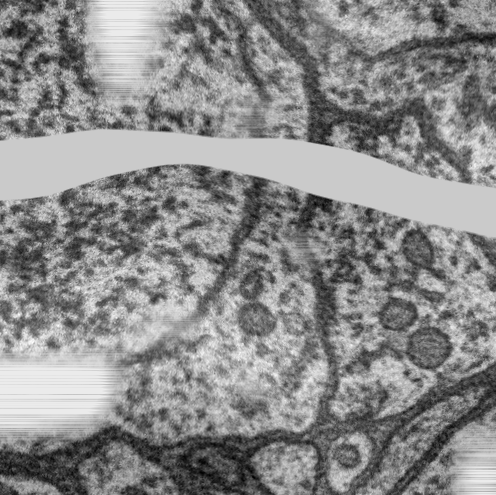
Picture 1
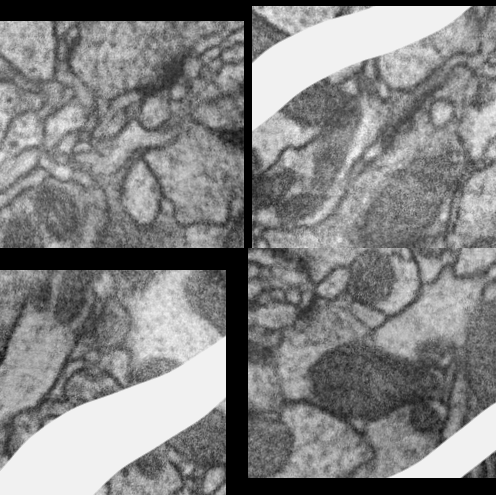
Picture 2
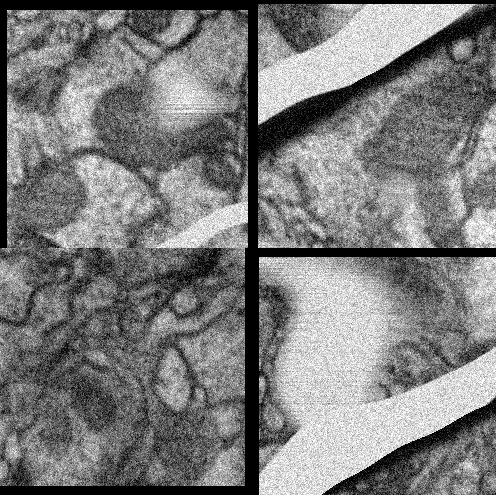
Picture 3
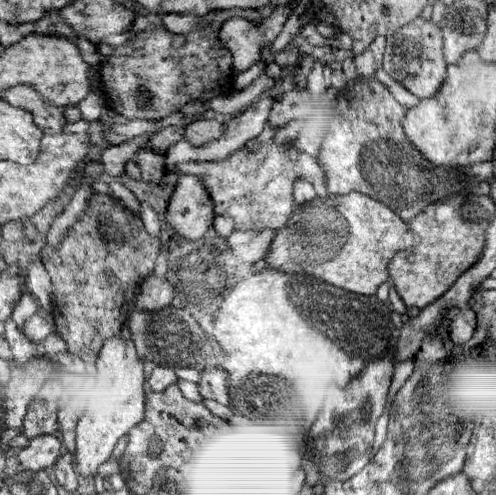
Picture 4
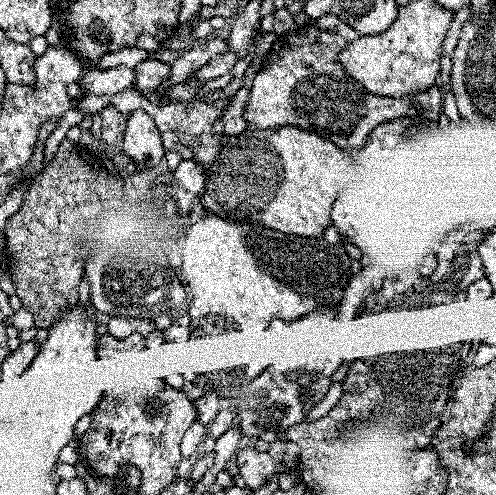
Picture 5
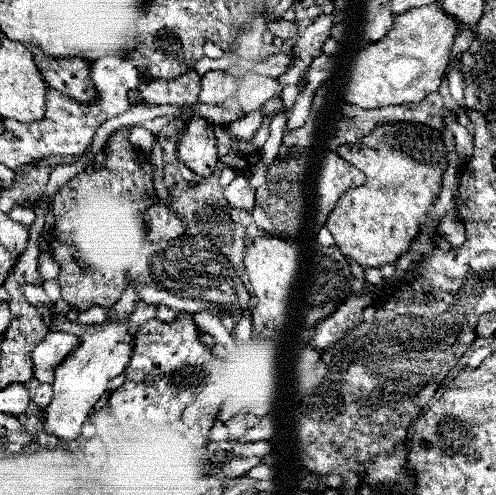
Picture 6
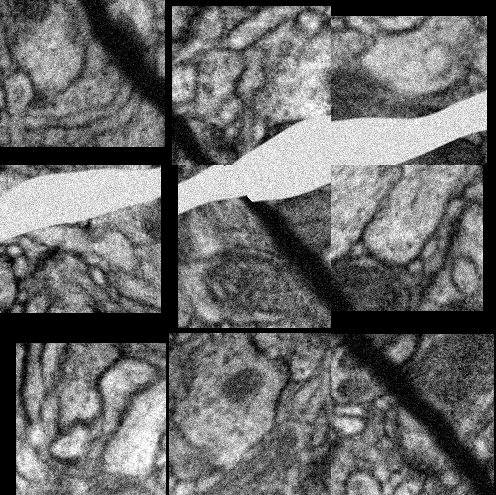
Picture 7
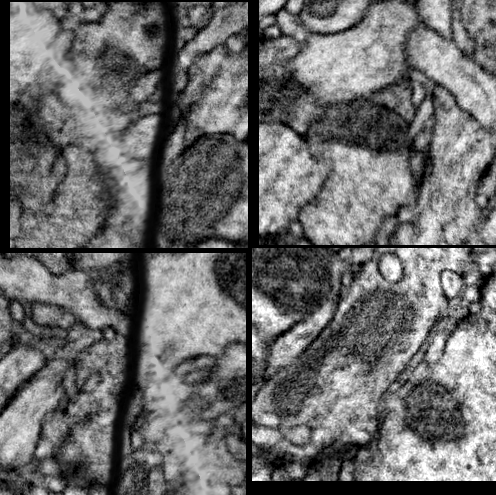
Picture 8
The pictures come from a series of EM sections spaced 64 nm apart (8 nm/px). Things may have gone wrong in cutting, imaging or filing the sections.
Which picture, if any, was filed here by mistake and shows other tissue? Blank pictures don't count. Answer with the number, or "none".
1

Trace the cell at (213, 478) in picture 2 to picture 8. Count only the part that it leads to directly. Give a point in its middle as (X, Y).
(153, 432)

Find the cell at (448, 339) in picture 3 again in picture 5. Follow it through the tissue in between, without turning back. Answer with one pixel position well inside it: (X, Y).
(178, 333)

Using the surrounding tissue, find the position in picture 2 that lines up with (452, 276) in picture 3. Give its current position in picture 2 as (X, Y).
(127, 302)

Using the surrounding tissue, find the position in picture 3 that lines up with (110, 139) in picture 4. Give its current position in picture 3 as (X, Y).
(97, 301)

